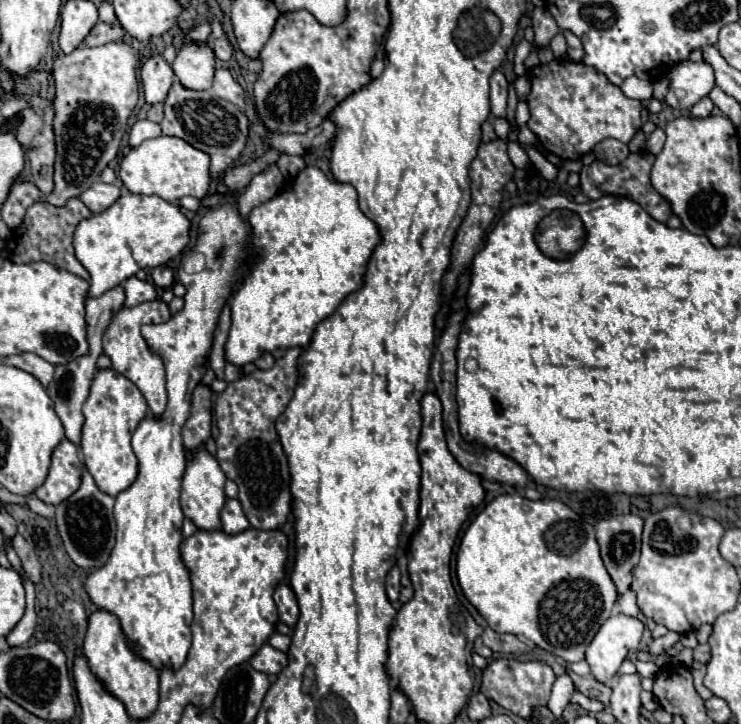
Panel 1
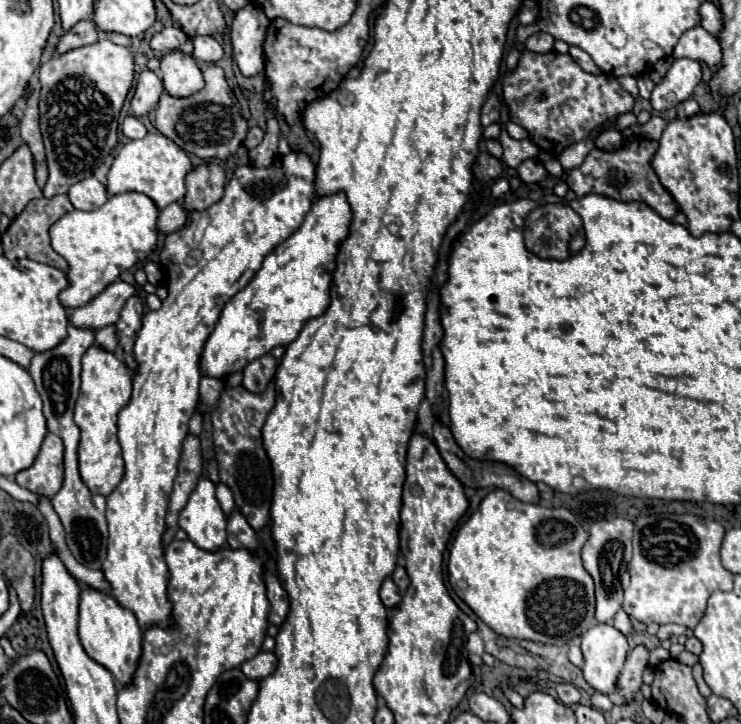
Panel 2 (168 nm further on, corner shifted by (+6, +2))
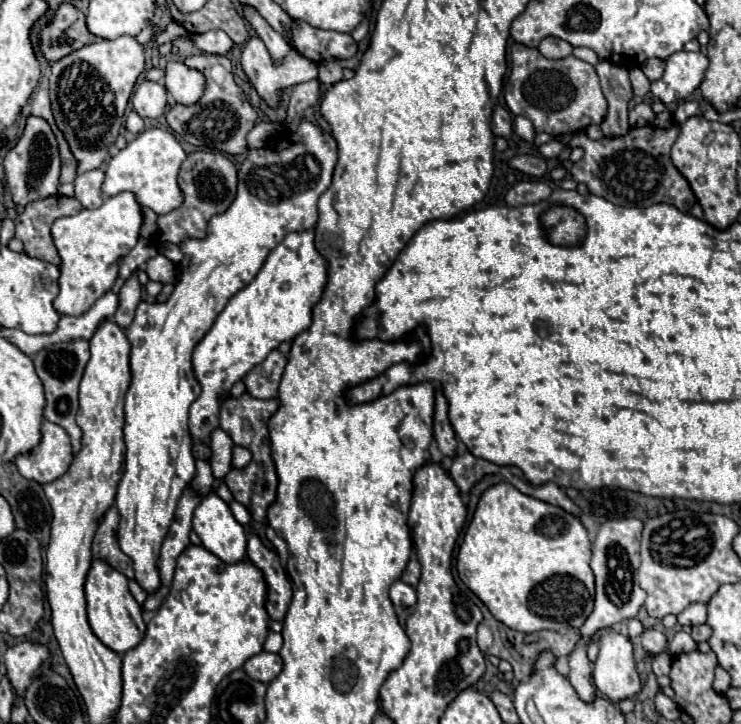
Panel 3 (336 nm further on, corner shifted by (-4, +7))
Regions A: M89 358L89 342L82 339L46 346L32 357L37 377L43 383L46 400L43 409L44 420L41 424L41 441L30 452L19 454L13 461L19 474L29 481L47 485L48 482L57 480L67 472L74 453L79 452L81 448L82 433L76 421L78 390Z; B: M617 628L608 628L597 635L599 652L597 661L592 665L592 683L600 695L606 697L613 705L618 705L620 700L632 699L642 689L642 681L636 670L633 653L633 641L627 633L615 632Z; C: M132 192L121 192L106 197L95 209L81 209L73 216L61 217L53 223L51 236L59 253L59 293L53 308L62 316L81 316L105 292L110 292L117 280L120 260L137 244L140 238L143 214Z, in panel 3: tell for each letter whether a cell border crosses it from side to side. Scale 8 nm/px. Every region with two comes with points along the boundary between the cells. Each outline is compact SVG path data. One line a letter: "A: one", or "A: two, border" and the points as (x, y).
A: two, border (44, 419), (46, 418), (52, 423), (56, 423), (66, 433), (73, 453)
B: one
C: one

